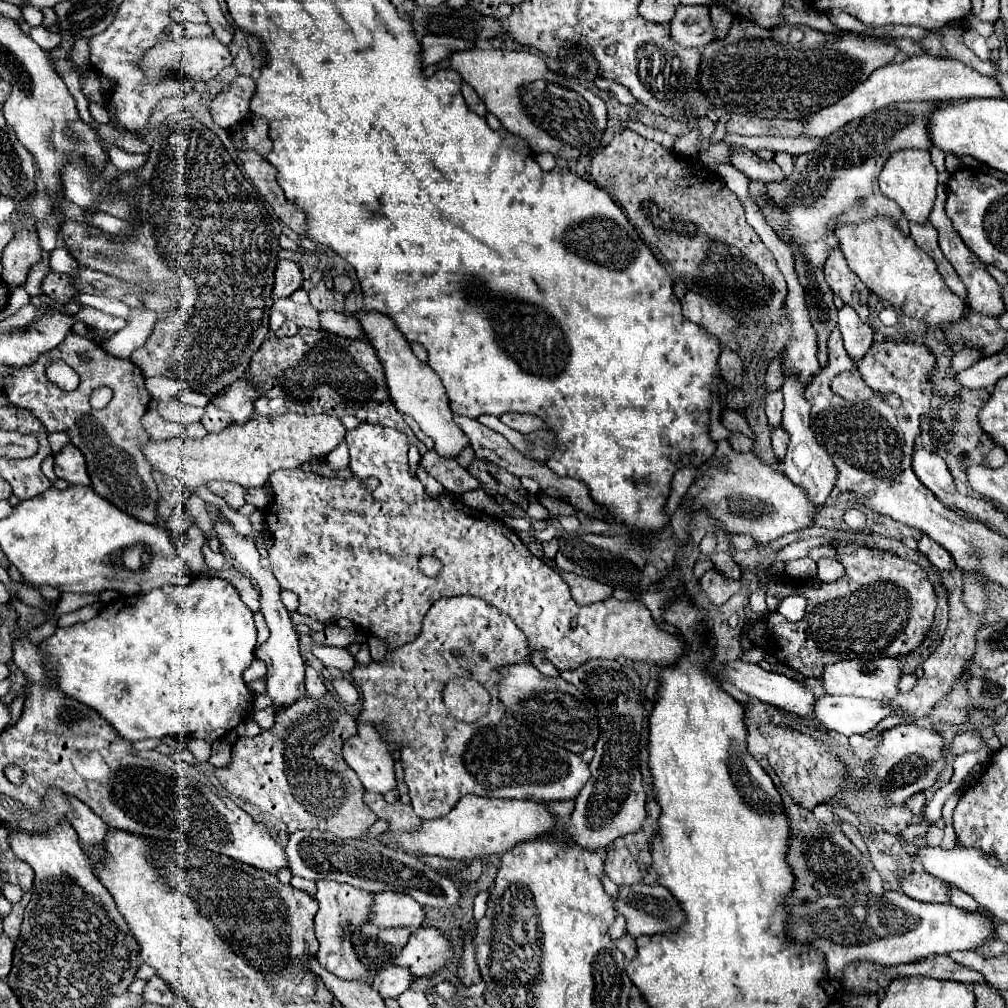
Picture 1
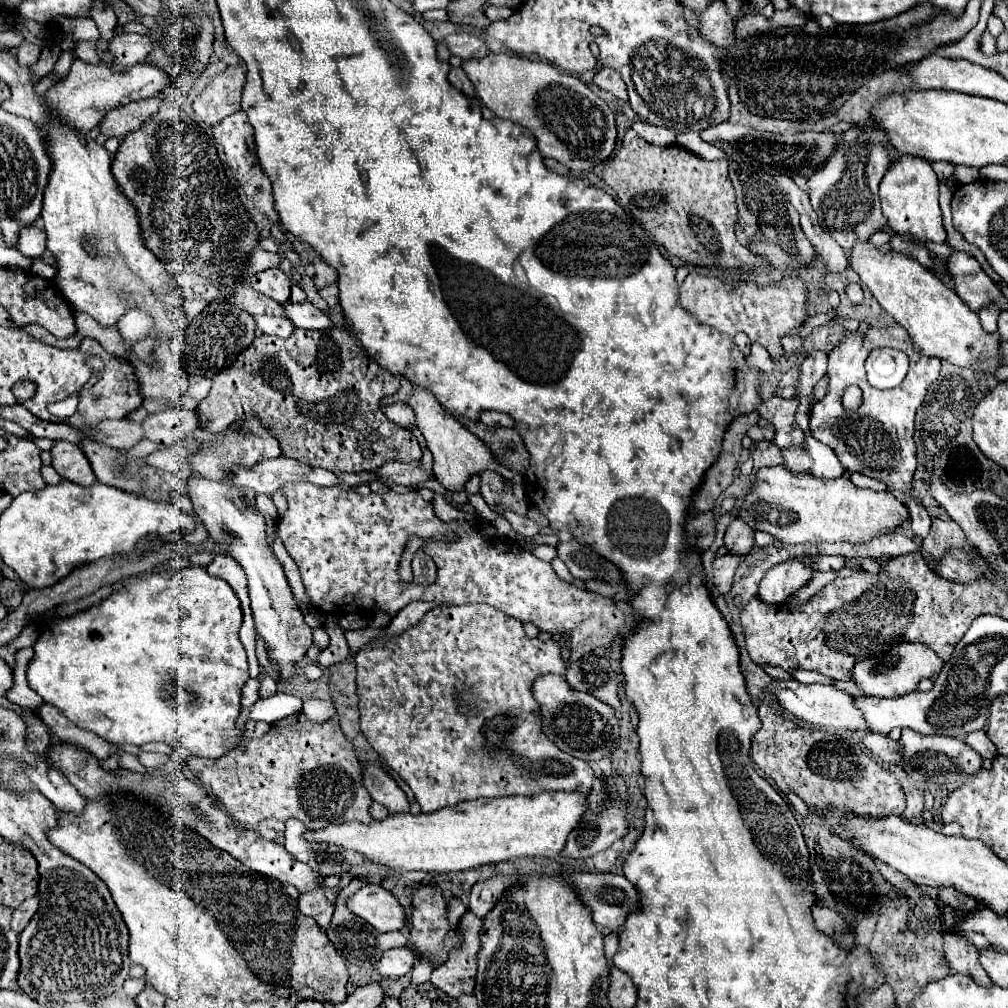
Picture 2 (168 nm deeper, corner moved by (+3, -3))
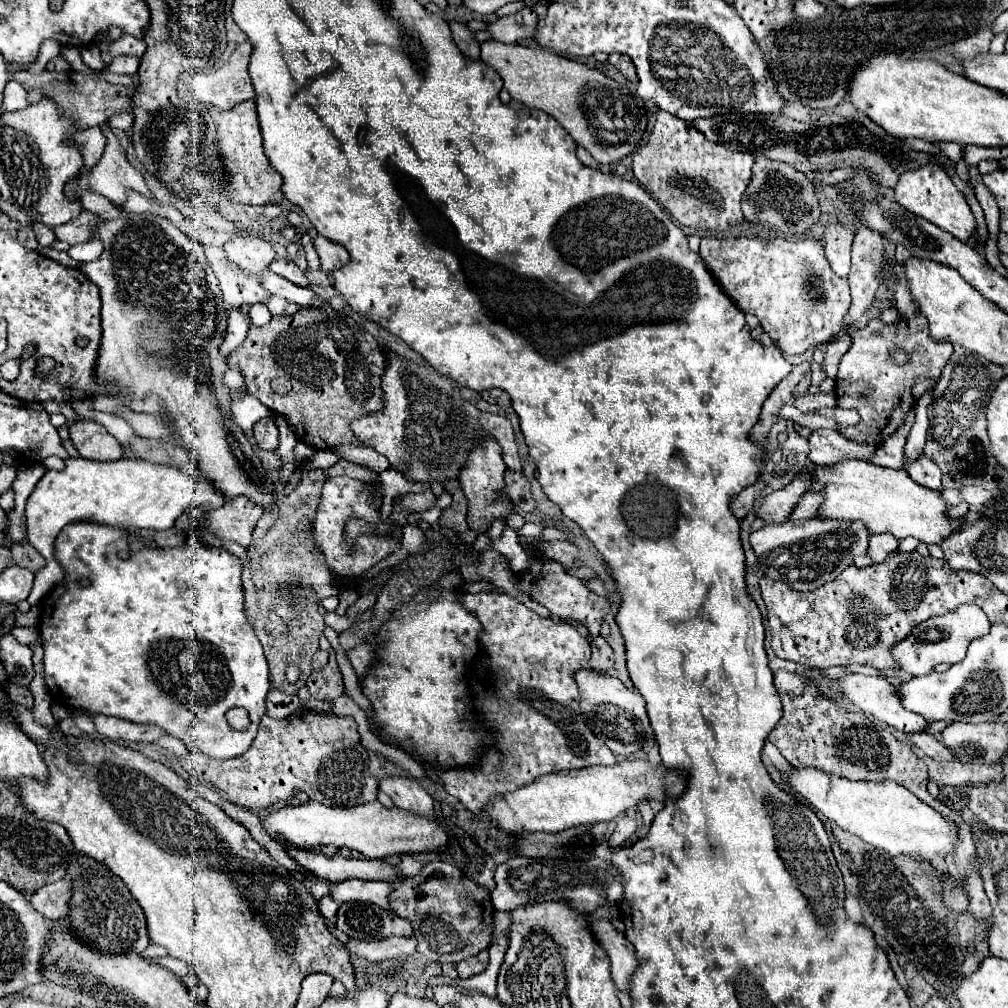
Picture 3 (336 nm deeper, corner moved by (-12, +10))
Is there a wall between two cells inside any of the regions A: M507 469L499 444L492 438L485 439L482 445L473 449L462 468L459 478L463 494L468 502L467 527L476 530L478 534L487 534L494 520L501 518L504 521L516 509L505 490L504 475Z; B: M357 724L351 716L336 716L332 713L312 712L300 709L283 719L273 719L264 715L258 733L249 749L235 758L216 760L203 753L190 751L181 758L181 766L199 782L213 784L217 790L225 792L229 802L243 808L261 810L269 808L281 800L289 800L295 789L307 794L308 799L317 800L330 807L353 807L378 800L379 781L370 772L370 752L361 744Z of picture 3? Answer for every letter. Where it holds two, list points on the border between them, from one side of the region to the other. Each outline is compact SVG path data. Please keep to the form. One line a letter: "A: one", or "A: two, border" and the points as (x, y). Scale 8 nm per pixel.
A: one
B: one

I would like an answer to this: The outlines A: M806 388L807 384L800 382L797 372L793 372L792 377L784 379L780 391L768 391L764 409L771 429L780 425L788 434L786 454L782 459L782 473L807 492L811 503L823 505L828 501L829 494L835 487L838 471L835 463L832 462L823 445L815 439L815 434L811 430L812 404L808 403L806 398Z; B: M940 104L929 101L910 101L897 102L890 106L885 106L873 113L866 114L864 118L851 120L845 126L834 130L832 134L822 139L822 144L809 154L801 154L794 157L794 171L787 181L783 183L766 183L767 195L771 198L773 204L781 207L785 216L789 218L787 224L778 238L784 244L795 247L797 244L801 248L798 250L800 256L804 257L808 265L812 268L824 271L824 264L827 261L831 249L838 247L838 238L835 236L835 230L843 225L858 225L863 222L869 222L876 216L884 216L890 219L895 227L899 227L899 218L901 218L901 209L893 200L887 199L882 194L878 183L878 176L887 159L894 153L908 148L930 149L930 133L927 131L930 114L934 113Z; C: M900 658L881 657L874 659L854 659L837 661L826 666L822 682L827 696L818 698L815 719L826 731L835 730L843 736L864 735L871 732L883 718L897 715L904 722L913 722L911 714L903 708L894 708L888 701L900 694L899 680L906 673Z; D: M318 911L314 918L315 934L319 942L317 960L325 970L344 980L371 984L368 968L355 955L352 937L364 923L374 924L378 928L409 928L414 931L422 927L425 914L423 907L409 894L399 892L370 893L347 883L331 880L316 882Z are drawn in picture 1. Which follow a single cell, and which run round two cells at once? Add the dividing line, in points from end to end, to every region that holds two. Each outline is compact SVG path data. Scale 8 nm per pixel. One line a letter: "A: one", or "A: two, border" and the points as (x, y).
A: two, border (780, 390), (783, 397), (780, 424)
B: one
C: two, border (828, 695), (851, 694), (887, 701)
D: two, border (372, 893), (372, 902), (367, 912), (368, 922)

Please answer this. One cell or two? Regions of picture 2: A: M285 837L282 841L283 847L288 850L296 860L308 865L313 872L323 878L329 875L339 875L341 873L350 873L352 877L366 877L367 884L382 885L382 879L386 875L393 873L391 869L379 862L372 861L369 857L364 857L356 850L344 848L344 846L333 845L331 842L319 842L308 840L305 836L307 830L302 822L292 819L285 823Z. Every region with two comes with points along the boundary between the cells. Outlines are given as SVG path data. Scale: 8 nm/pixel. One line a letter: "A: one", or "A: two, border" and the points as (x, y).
A: one

